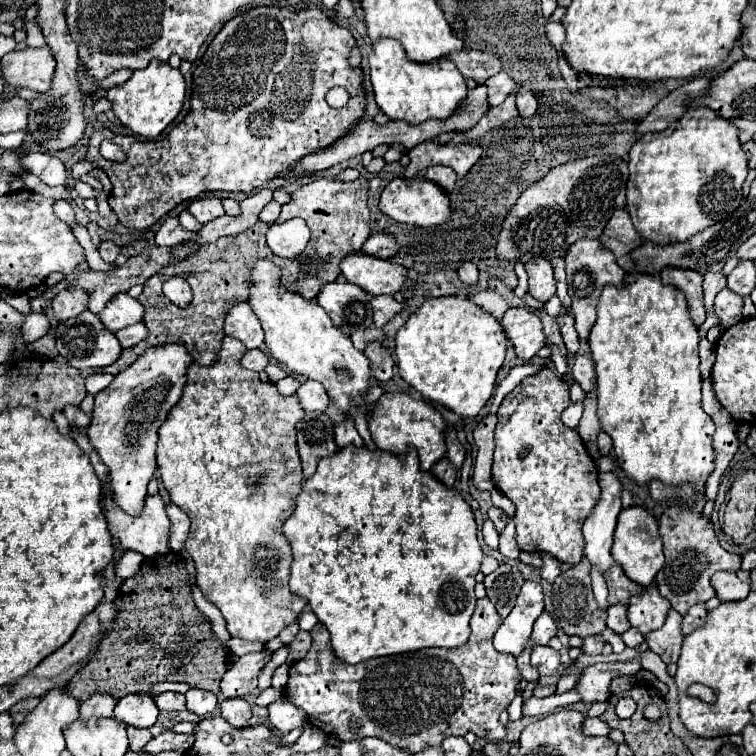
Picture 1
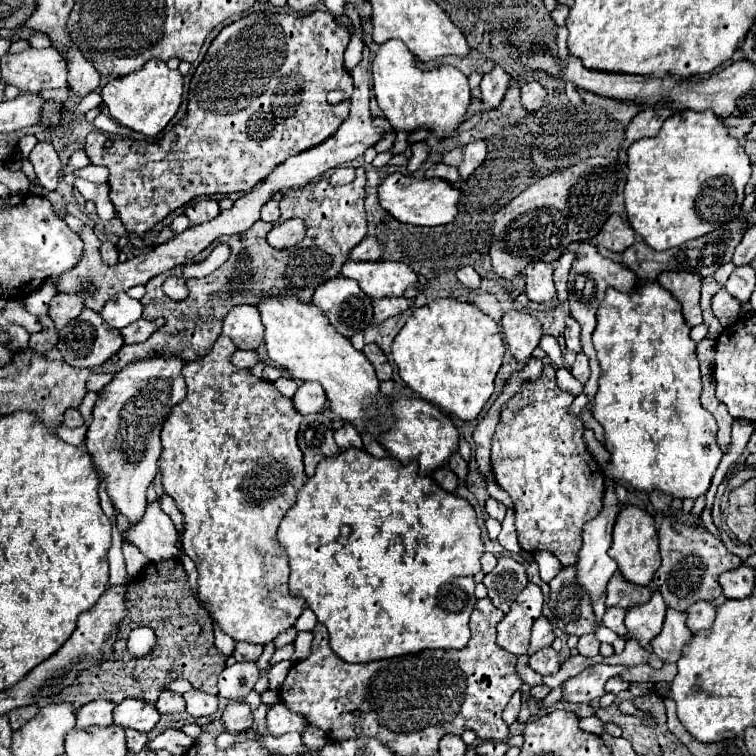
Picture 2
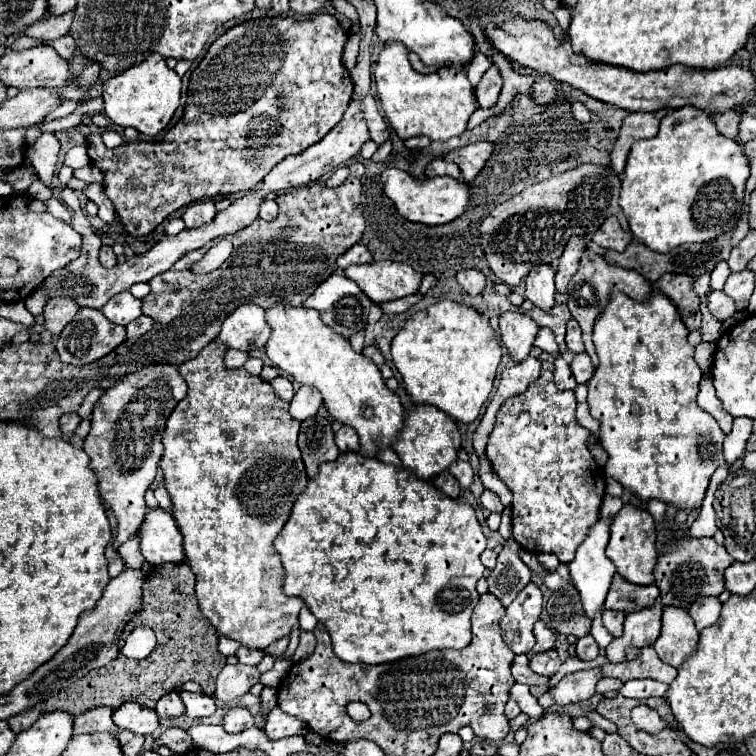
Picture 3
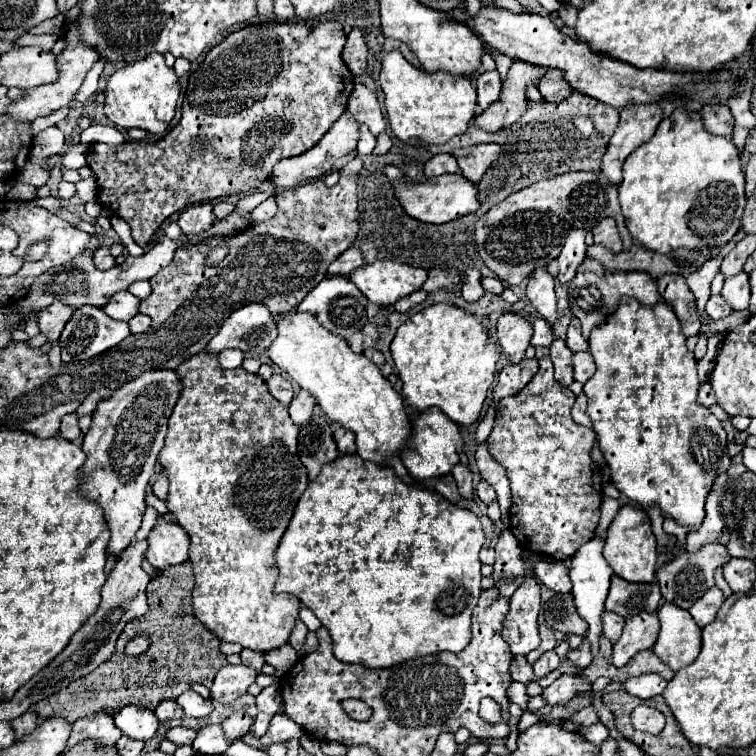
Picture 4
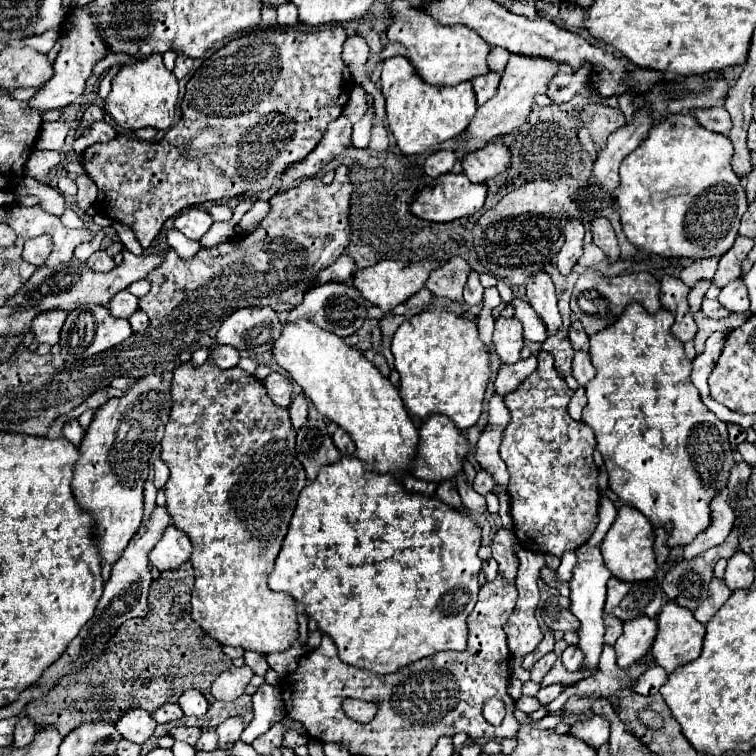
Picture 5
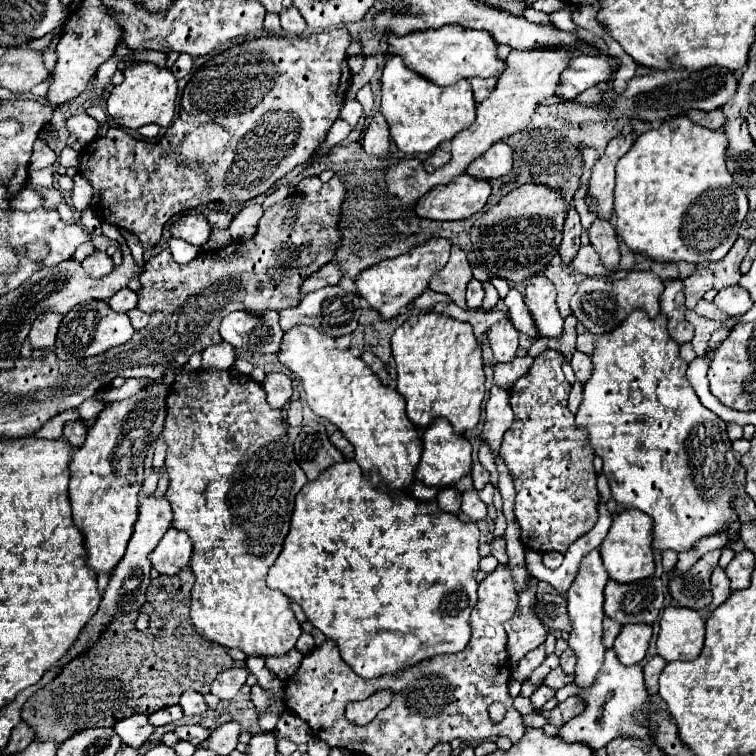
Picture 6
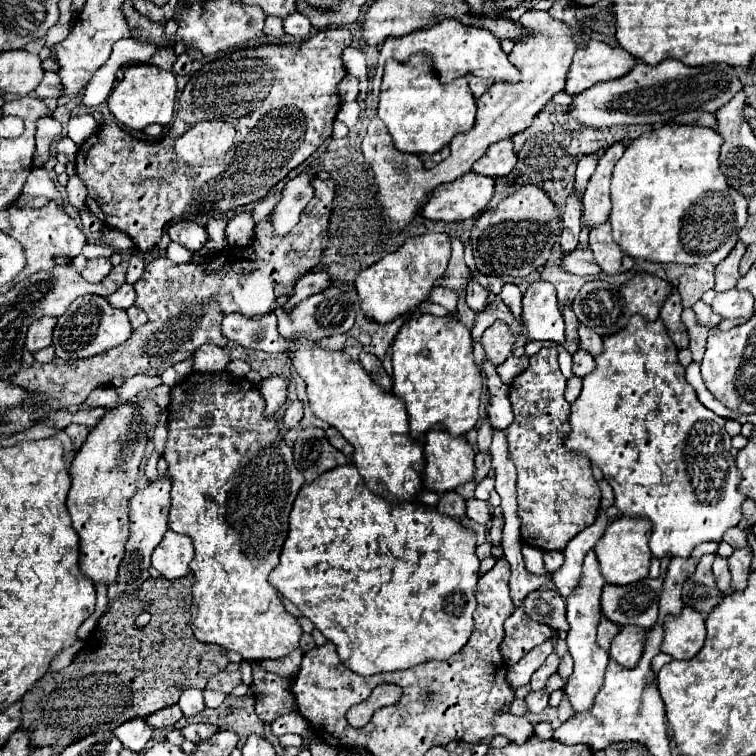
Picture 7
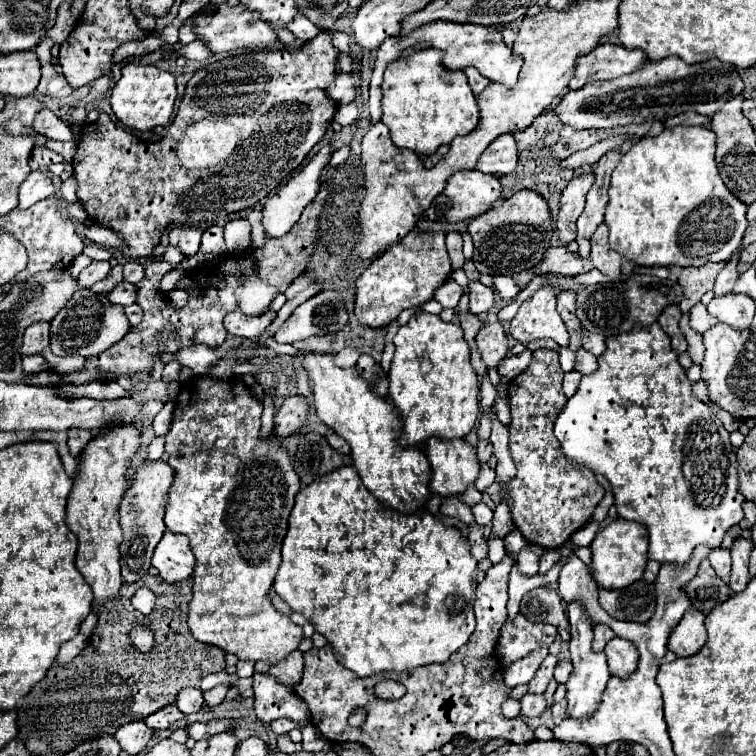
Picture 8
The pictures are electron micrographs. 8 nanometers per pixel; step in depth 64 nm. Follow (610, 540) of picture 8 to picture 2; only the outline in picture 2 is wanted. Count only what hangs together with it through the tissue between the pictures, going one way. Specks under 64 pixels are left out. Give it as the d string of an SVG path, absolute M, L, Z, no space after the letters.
M624 506L618 512L616 524L614 524L614 538L610 546L610 558L618 562L618 570L624 578L628 578L632 584L648 586L654 578L654 572L660 566L660 552L658 552L658 534L654 526L654 518L636 506Z

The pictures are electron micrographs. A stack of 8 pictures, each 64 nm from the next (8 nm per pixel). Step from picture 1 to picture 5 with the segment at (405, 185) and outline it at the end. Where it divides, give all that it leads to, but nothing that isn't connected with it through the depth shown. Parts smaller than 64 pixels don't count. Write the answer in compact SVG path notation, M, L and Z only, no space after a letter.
M448 172L444 176L438 176L434 182L430 182L422 192L418 192L410 204L410 210L418 218L424 218L430 222L452 222L452 220L480 212L486 200L486 190L488 190L486 184L474 184L464 174Z

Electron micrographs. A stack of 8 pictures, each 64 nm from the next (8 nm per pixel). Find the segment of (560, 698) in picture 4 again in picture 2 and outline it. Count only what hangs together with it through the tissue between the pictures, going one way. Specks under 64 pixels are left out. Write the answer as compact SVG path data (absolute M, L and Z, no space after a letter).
M596 664L580 672L578 676L568 678L562 684L562 702L590 702L604 696L604 684L608 678L618 676L624 666Z

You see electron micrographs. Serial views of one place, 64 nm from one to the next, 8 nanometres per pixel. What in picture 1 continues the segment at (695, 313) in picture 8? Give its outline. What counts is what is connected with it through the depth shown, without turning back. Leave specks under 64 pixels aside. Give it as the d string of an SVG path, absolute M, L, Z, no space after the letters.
M728 288L716 294L714 302L714 312L720 318L720 326L726 330L742 320L742 298Z

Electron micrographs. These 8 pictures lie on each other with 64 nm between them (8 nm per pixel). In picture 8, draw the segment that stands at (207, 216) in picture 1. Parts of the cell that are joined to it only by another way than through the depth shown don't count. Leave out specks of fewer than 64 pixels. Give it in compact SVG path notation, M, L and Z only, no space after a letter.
M176 226L170 230L170 244L176 246L186 258L192 258L198 252L200 246L200 228L190 228L190 226Z

